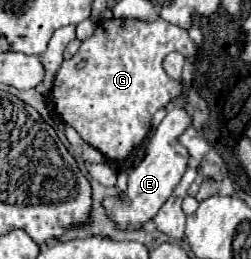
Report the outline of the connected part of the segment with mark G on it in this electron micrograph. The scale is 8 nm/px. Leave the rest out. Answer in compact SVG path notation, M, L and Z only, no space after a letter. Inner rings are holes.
M161 17L157 21L139 21L139 19L99 21L95 33L81 43L79 51L69 61L63 61L63 65L55 75L53 99L59 115L63 117L63 121L75 127L75 131L83 137L83 141L99 149L107 159L115 161L127 159L133 153L133 149L145 141L151 129L153 113L165 107L175 97L179 97L183 91L181 81L171 79L163 69L163 59L173 51L181 51L187 57L187 61L195 61L199 47L191 41L187 29L171 25ZM77 61L85 61L85 67L77 69L75 67Z

